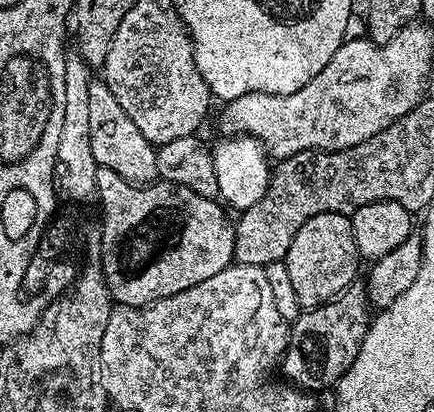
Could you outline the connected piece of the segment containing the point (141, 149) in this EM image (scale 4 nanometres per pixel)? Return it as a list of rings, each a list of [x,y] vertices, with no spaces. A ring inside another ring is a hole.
[[[93,79],[90,84],[90,148],[101,169],[115,171],[131,185],[150,185],[158,178],[157,146],[150,144],[146,135],[134,127],[134,119],[126,115],[122,103],[114,99],[110,87],[102,79]]]

